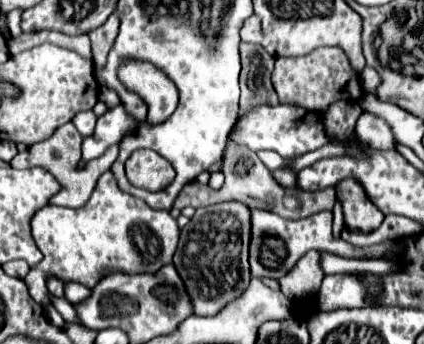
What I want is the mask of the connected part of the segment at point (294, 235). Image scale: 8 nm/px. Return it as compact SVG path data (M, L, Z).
M253 210L253 238L251 238L251 254L249 254L249 264L251 264L251 276L255 278L275 278L281 280L295 264L297 260L309 252L309 250L327 250L345 258L377 258L383 256L385 250L401 248L399 240L375 244L369 248L355 248L351 244L345 244L341 238L333 238L331 234L331 212L319 212L303 220L285 220L273 212L267 210Z

